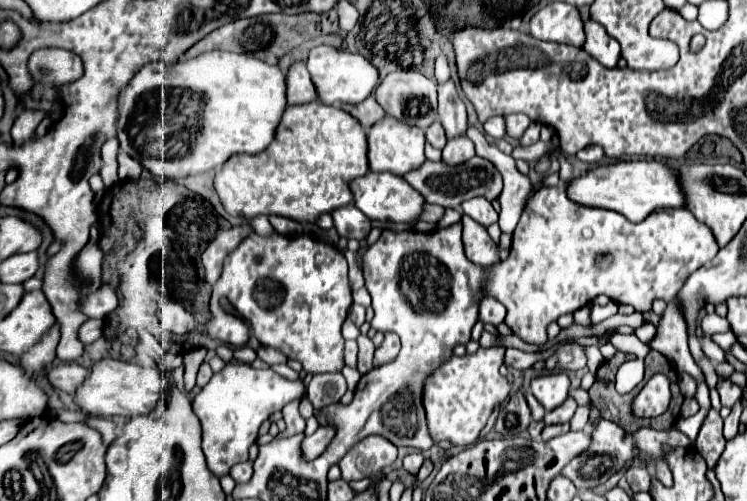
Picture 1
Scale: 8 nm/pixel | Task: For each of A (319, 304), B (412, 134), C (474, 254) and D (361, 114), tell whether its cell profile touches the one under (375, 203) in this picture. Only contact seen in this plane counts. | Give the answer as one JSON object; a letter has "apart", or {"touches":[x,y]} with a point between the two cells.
{"A":"apart","B":{"touches":[387,172]},"C":"apart","D":"apart"}

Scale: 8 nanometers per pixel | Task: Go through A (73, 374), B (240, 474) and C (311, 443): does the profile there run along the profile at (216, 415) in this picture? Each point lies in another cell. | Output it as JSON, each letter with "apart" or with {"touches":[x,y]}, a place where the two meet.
{"A":"apart","B":{"touches":[236,464]},"C":"apart"}

